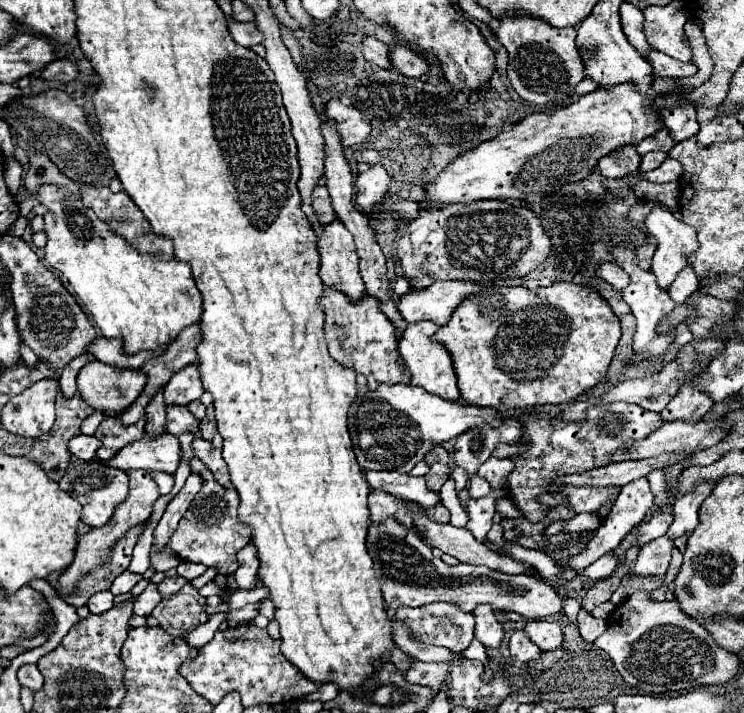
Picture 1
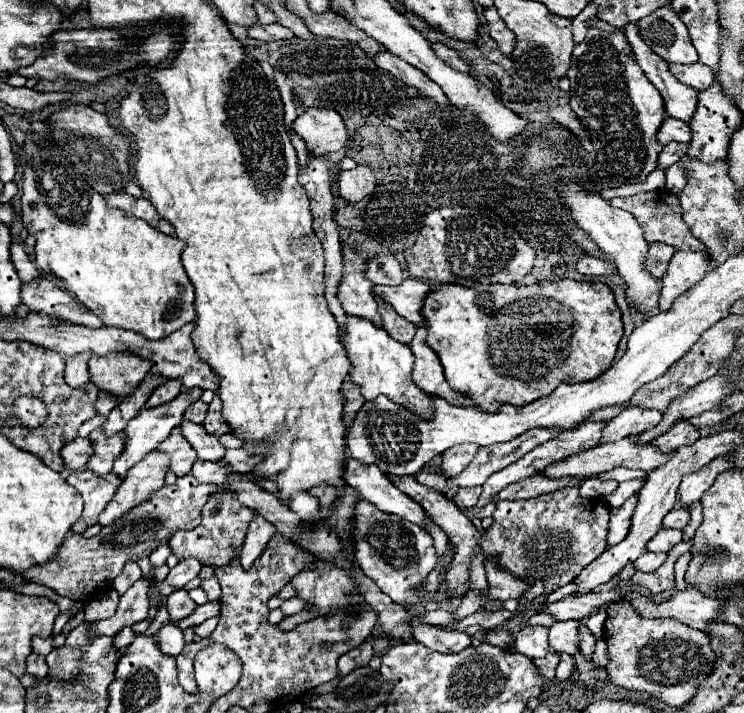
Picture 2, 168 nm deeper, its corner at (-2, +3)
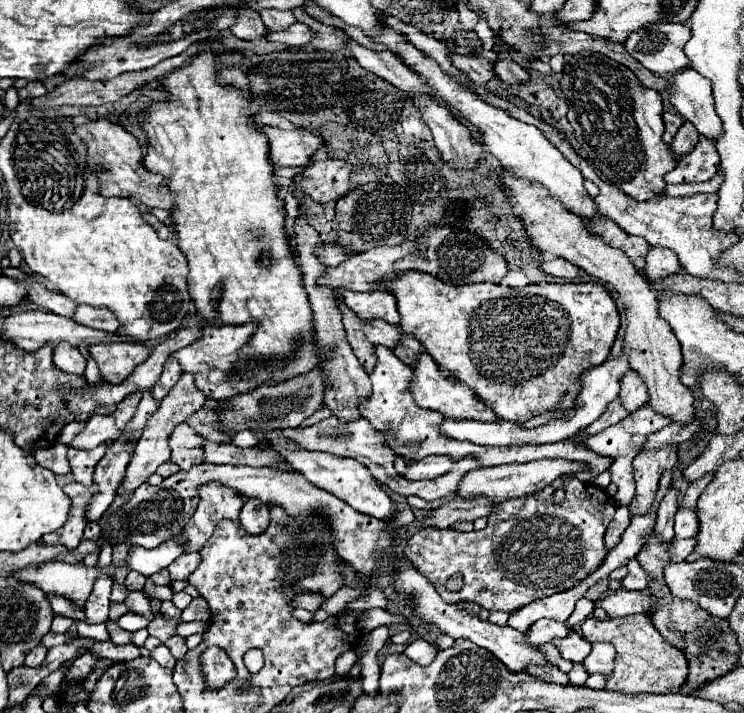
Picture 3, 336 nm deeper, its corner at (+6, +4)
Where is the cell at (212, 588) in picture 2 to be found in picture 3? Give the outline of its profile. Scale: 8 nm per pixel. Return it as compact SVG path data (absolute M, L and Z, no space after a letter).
M196 597L192 599L190 607L182 611L182 621L208 621L210 619L210 609L204 597Z

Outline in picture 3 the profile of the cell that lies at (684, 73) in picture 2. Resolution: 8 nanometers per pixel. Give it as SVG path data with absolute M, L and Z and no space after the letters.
M692 67L678 71L672 81L670 101L684 119L696 125L700 135L716 141L716 135L720 135L720 117L714 111L712 87L706 77Z

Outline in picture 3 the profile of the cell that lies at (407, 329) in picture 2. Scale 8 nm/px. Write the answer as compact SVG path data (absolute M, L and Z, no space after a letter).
M402 335L400 343L394 347L394 353L396 357L402 361L402 363L408 363L408 367L414 367L416 365L416 355L424 353L426 349L410 335Z

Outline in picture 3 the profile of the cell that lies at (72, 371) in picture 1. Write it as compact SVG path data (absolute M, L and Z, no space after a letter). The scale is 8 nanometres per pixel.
M58 343L54 347L54 365L64 371L64 373L76 373L76 375L84 375L84 369L86 369L86 359L82 357L82 353L72 347L72 345L64 345L64 343Z

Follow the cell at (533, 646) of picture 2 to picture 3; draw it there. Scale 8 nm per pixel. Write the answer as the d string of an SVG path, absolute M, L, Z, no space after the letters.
M540 619L528 633L528 643L540 647L552 639L562 639L564 635L570 635L574 629L564 623L564 621L554 621L554 619Z

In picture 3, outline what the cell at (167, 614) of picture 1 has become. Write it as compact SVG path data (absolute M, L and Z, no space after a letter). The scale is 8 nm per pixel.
M162 601L162 609L160 609L160 613L162 613L166 619L170 619L170 621L178 621L182 611L180 611L172 601Z

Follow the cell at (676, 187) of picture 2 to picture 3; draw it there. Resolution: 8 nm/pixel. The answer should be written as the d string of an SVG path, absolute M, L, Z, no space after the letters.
M700 137L698 145L678 161L678 167L666 175L668 183L696 183L708 181L720 169L718 151L712 151L712 141Z

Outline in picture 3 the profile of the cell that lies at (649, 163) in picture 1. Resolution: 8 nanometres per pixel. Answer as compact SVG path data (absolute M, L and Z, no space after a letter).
M684 121L684 125L680 127L680 131L676 133L676 137L674 137L674 141L672 141L672 151L674 151L674 155L680 159L682 155L686 155L686 153L690 153L692 151L692 147L696 147L696 139L700 137L700 133L696 131L696 127L692 125L692 123L688 123L688 121Z

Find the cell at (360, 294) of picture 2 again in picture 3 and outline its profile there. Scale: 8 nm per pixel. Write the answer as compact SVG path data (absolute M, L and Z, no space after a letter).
M340 307L344 315L344 329L346 339L354 351L354 355L360 359L364 371L370 371L376 365L376 353L374 349L378 345L384 345L388 349L396 347L396 339L400 339L400 329L396 331L394 325L388 325L380 319L374 319L370 323L362 323L348 307Z

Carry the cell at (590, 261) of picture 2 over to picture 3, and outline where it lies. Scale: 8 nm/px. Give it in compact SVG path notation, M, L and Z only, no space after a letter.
M550 259L550 261L542 261L540 263L540 269L546 273L546 275L552 275L552 277L562 277L562 279L574 279L578 277L578 267L568 263L566 259Z

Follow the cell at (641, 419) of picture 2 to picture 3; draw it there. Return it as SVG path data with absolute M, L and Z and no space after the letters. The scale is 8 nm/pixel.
M630 371L628 375L624 375L624 381L620 381L620 399L622 405L634 413L636 409L640 409L642 405L648 403L648 389L644 387L644 381L640 379L640 375L636 375L636 371Z

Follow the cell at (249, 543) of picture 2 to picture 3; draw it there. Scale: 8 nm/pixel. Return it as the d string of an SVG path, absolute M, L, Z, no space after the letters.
M248 499L244 507L240 509L240 519L238 519L248 533L264 533L268 523L270 523L270 511L268 503L260 499Z

